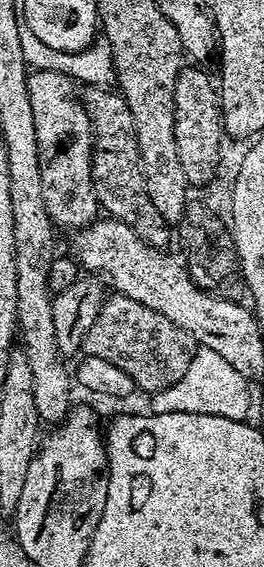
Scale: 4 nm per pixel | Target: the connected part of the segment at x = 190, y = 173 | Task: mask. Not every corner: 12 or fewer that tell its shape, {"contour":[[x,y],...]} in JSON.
{"contour":[[202,66],[175,86],[177,153],[192,188],[223,159],[223,105]]}

